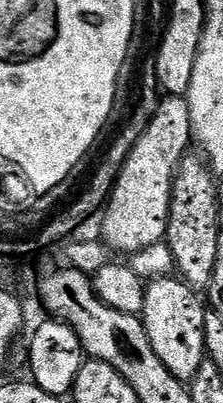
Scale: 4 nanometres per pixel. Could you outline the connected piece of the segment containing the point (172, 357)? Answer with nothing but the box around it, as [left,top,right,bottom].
[144,278,206,382]

